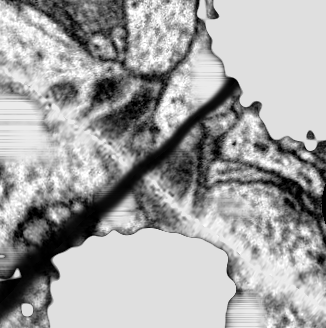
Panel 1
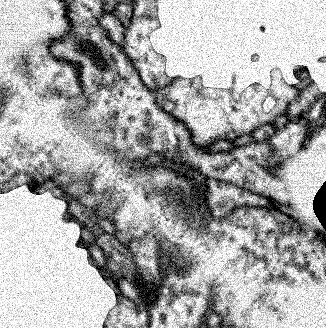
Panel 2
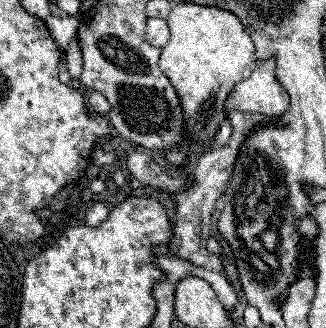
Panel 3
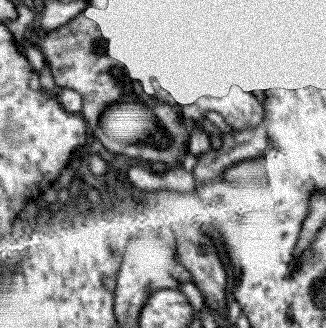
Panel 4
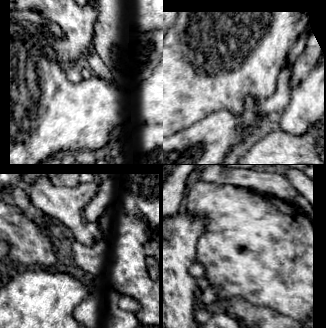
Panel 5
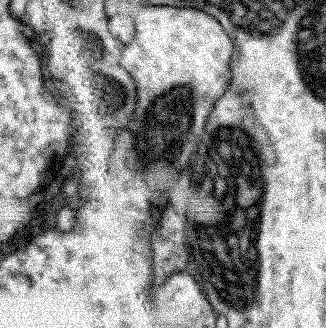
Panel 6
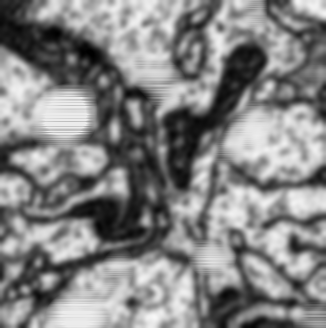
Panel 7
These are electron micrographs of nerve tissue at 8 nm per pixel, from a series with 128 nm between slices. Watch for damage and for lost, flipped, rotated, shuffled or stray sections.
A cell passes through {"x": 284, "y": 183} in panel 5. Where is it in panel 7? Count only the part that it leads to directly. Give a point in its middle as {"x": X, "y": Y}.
{"x": 178, "y": 243}

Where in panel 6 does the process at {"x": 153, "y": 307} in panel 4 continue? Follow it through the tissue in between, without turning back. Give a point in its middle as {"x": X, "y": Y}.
{"x": 181, "y": 301}

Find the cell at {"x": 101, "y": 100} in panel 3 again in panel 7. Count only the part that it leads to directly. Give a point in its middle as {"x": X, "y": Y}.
{"x": 192, "y": 61}

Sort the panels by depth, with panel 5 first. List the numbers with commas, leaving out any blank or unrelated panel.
5, 1, 2, 7, 4, 3, 6

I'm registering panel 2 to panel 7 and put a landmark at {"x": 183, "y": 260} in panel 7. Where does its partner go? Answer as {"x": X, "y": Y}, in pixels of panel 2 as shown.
{"x": 223, "y": 198}

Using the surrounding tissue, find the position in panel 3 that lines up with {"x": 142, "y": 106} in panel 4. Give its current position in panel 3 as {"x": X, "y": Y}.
{"x": 173, "y": 99}

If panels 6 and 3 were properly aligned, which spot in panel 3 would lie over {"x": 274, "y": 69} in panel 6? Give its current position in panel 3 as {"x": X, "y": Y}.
{"x": 297, "y": 70}

